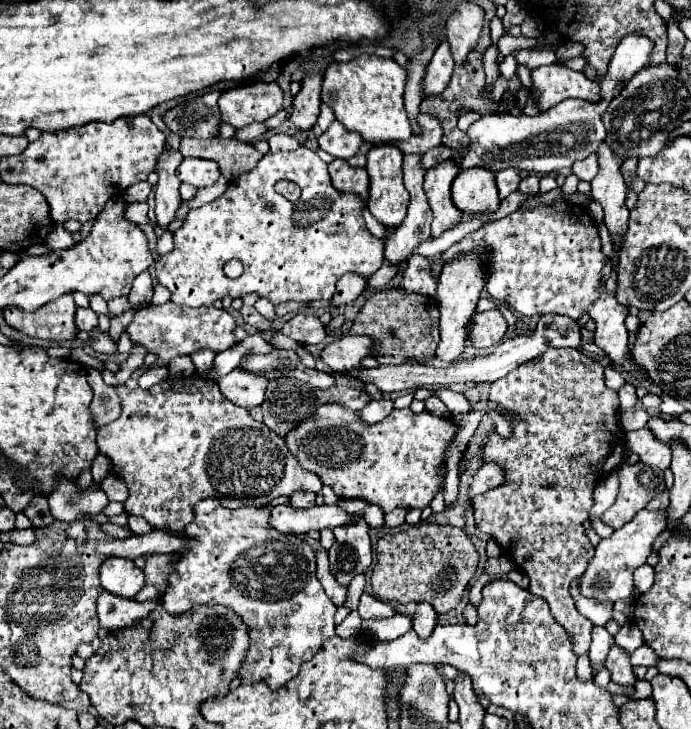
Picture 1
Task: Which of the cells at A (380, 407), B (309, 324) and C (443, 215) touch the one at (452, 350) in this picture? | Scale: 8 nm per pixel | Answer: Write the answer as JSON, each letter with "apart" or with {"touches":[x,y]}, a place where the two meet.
{"A":"apart","B":"apart","C":"apart"}

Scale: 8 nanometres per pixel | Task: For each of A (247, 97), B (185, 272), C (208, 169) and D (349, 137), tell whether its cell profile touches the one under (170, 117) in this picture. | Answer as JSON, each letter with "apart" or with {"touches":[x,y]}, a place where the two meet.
{"A":{"touches":[218,107]},"B":"apart","C":"apart","D":"apart"}

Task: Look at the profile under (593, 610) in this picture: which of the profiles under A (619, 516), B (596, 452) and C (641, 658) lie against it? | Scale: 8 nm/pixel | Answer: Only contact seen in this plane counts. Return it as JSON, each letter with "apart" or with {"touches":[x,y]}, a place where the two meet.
{"A":"apart","B":{"touches":[575,603]},"C":"apart"}

